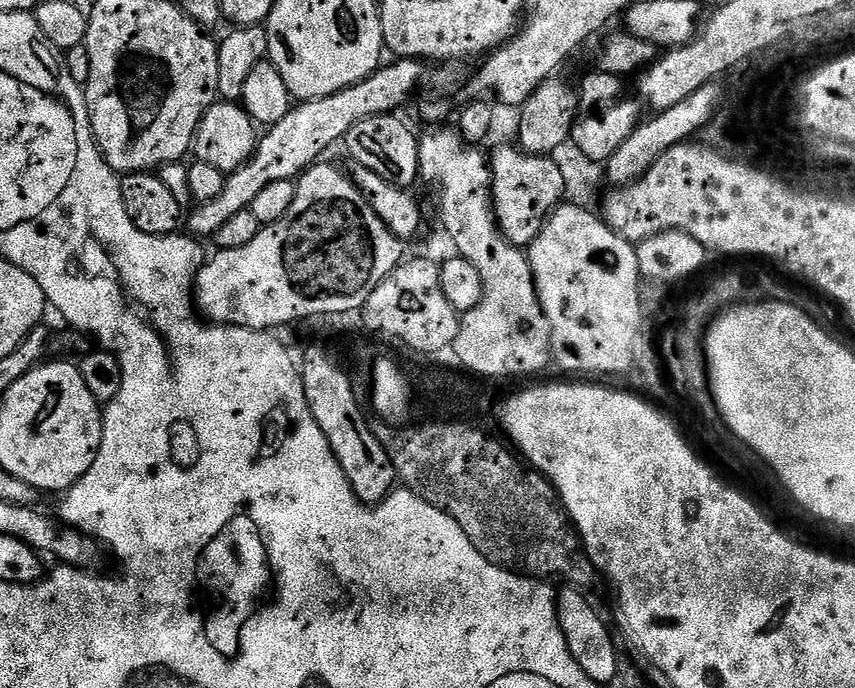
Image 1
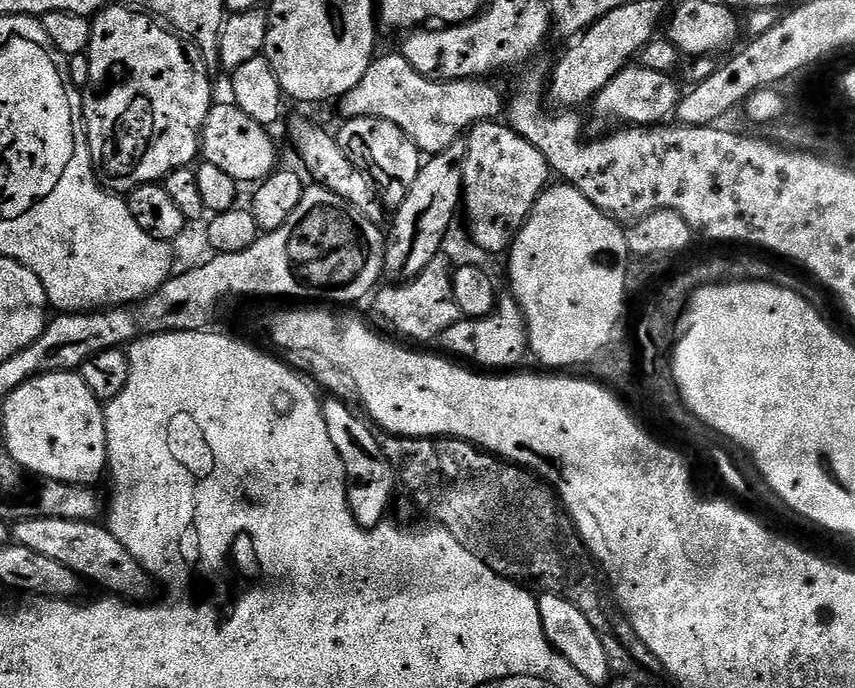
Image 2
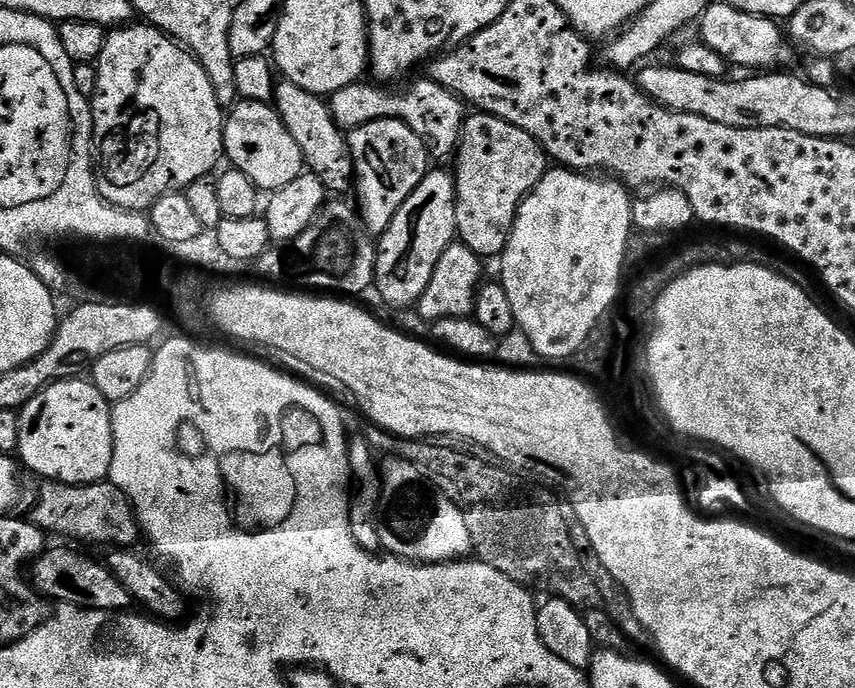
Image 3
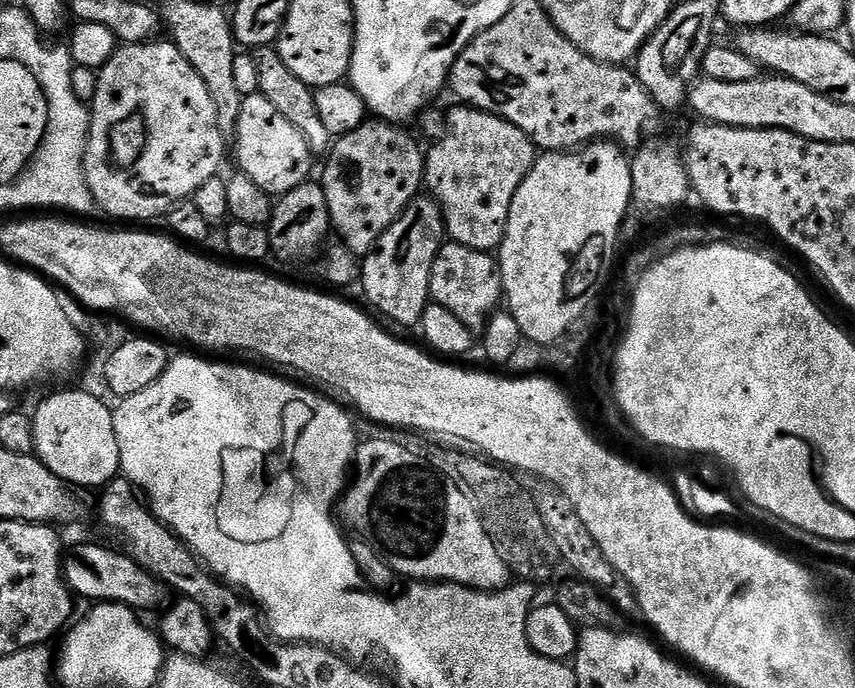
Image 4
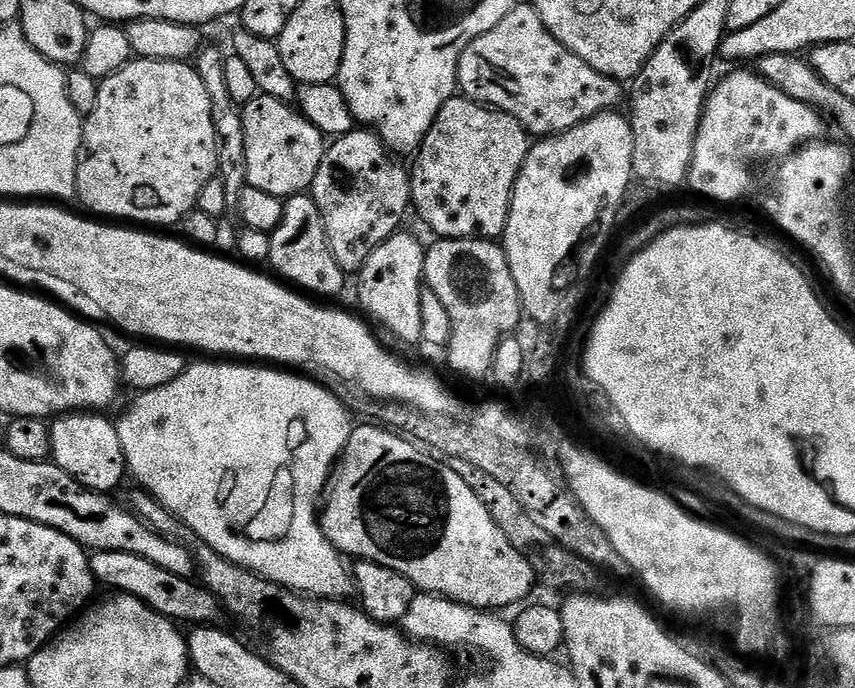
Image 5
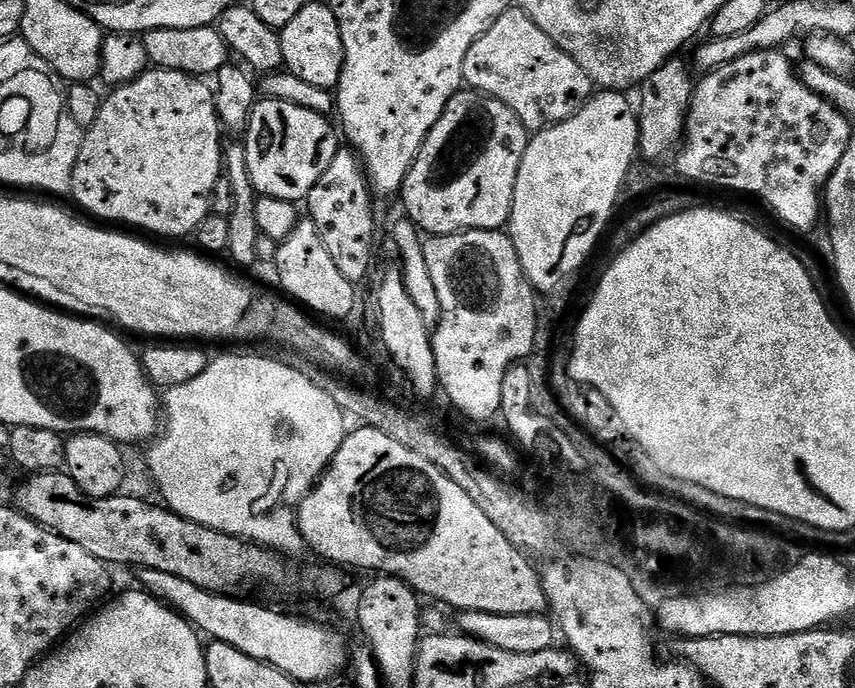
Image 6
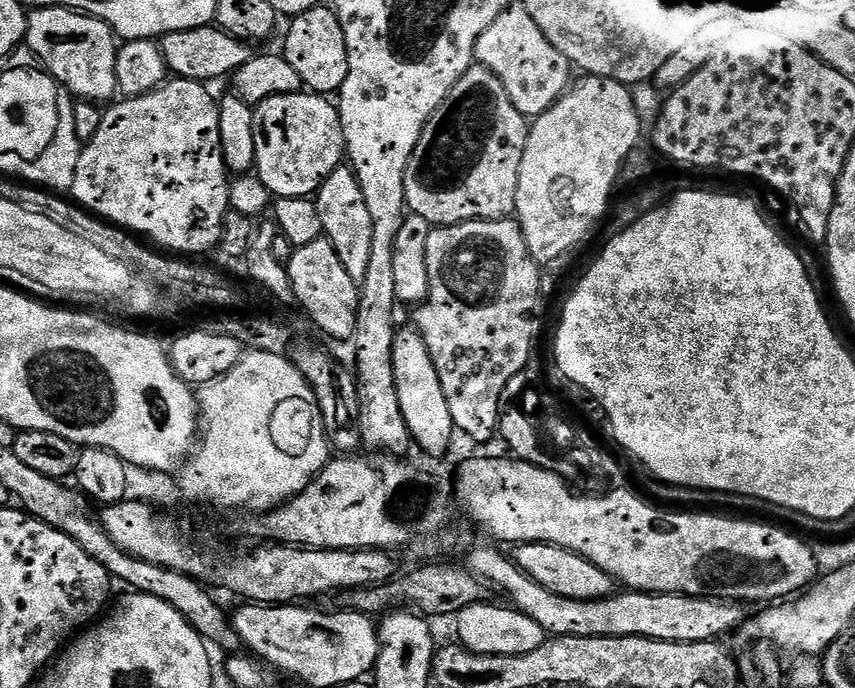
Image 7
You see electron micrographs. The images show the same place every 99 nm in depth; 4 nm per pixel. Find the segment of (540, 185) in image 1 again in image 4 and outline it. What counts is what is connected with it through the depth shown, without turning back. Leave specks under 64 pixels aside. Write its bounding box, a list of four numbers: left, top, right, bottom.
[423,107,538,254]

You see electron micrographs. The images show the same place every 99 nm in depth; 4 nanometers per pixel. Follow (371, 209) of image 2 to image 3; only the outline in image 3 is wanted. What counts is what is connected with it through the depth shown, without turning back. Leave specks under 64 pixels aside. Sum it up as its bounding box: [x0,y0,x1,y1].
[271,78,355,193]

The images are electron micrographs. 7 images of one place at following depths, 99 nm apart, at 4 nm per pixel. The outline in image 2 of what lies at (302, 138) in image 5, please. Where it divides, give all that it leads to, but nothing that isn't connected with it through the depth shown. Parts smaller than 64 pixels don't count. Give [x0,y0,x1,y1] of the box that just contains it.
[200,102,277,186]

